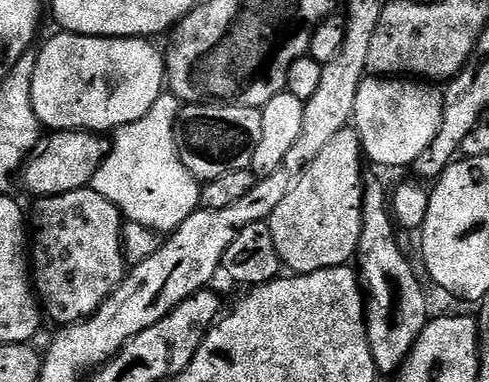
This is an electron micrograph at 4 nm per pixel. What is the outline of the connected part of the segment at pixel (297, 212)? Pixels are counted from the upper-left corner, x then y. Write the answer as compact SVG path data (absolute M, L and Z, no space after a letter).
M353 126L340 129L332 141L316 156L302 176L294 182L292 189L284 193L284 201L276 205L268 220L272 229L272 241L276 241L276 253L280 253L283 268L291 272L307 275L320 269L347 266L357 256L360 243L360 221L362 220L362 163L364 154L362 141Z

